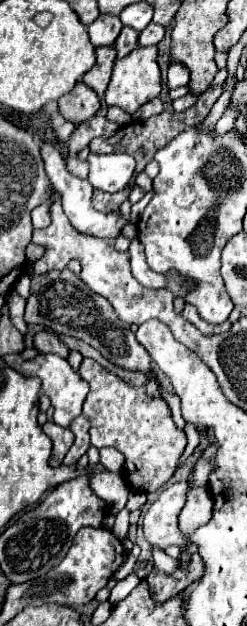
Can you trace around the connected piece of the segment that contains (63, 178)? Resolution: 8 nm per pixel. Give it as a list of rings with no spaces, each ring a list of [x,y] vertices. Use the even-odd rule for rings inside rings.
[[[44,143],[44,145],[42,145],[42,159],[44,159],[46,173],[48,173],[48,177],[50,177],[52,185],[54,185],[54,189],[60,193],[62,209],[64,209],[66,217],[70,219],[72,227],[74,227],[76,231],[84,233],[84,235],[92,235],[92,237],[100,237],[100,239],[108,239],[108,241],[116,239],[128,223],[134,223],[134,225],[138,223],[138,219],[140,219],[144,207],[146,207],[148,201],[150,201],[150,197],[146,195],[142,201],[138,201],[136,205],[132,205],[132,213],[130,213],[128,219],[122,217],[120,211],[118,211],[118,213],[116,213],[116,211],[112,211],[112,213],[100,213],[100,211],[96,211],[96,209],[92,207],[92,203],[90,203],[90,197],[92,197],[92,185],[90,185],[86,179],[78,179],[78,177],[70,175],[68,169],[66,169],[66,161],[62,159],[62,155],[60,155],[50,143]]]

